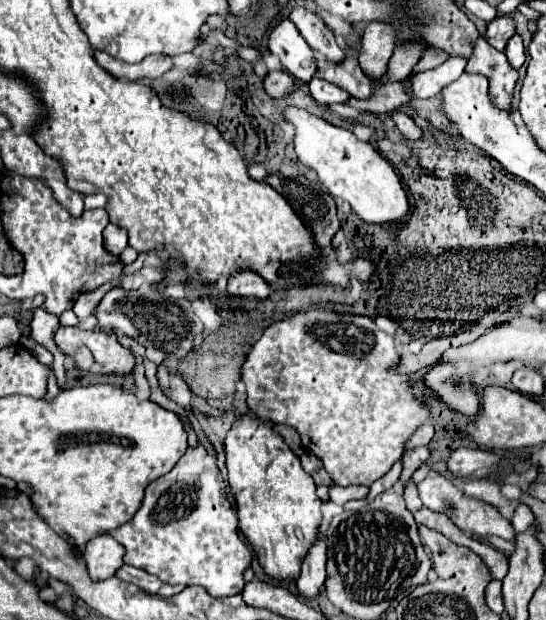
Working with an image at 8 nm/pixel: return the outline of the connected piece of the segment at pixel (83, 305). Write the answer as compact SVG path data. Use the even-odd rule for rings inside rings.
M113 281L113 283L107 283L107 285L103 285L103 287L99 287L95 293L81 295L81 297L79 297L79 301L75 303L75 313L77 313L77 315L83 315L83 319L85 319L85 317L89 317L89 315L93 313L93 309L97 307L99 299L105 295L105 291L107 291L107 289L113 289L113 285L115 285L115 281Z

